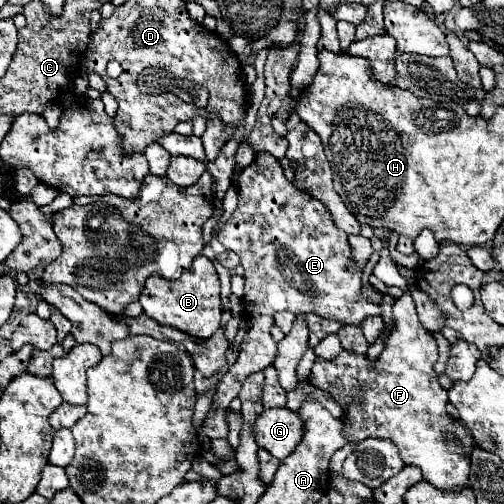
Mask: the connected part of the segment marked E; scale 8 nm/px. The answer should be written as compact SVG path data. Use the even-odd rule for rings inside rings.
M256 153L252 165L238 177L238 207L218 233L218 241L240 257L244 267L244 307L248 331L240 343L238 361L218 383L214 407L228 407L246 377L274 363L276 345L270 335L274 313L316 313L342 325L362 325L366 317L382 315L380 305L362 297L362 271L352 261L346 233L330 219L328 209L296 189L270 153Z

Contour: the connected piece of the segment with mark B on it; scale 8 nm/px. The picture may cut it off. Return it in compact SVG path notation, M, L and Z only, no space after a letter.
M204 255L196 257L192 267L186 273L182 273L182 277L176 281L166 281L158 275L152 275L142 289L140 305L144 307L144 313L150 319L158 321L160 325L174 327L198 339L210 339L214 331L220 327L220 319L222 319L220 281L212 261L206 259Z

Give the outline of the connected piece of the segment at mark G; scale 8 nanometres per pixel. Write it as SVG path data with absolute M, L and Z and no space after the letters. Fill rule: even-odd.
M264 409L254 421L256 445L272 453L276 459L286 459L302 437L302 419L298 413L284 409Z

